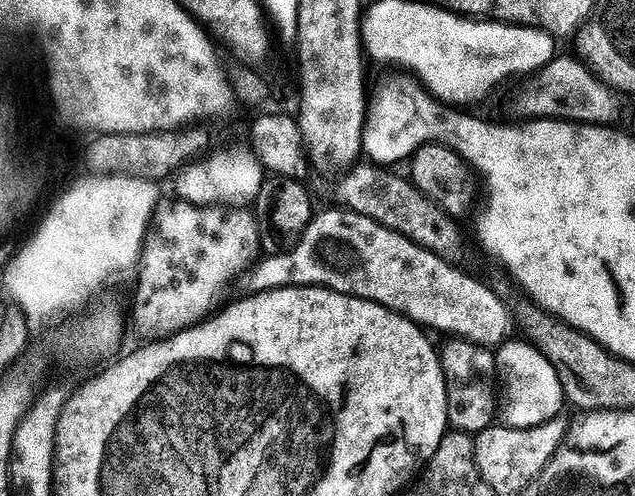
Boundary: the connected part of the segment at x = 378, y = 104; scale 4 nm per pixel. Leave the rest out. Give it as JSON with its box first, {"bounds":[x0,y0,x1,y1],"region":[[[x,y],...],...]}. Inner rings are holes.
{"bounds":[363,71,467,167],"region":[[[396,71],[372,87],[372,96],[363,131],[363,150],[375,164],[390,167],[415,154],[421,147],[438,144],[457,148],[456,131],[466,123],[467,112],[439,103],[417,76]],[[458,111],[458,112],[456,112]]]}

